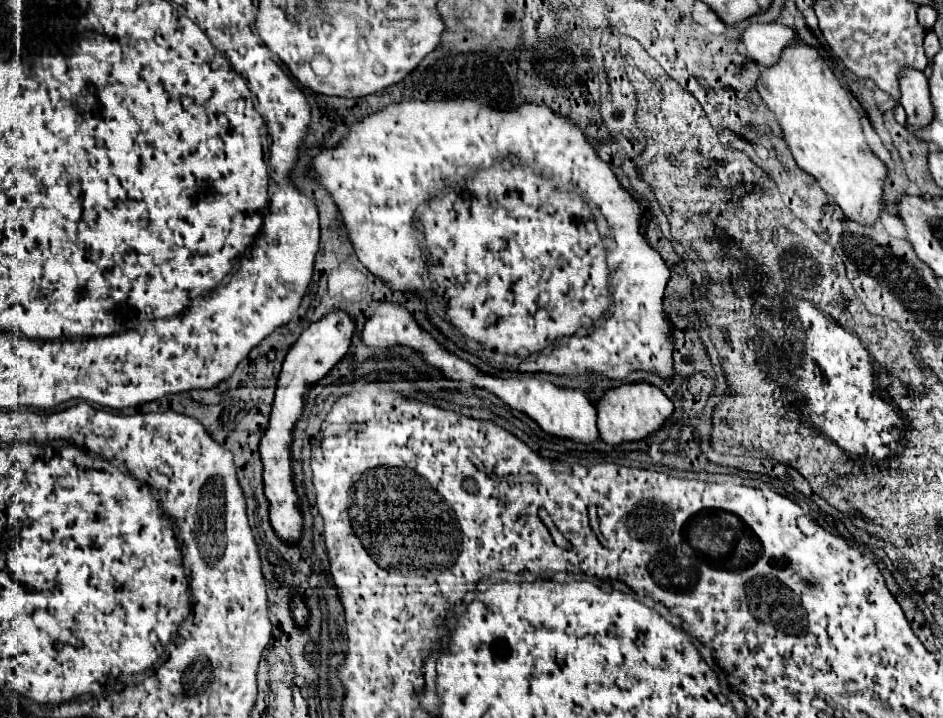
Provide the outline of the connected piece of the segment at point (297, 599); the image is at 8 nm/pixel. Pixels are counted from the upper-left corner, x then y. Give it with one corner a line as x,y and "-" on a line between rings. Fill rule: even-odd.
293,596
291,608
293,608
293,618
295,618
295,622
303,626
303,624
307,622
307,618
309,618
309,610
307,610
305,604
301,602
301,596

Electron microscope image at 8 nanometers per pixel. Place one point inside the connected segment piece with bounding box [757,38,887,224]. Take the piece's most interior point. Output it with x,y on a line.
823,131

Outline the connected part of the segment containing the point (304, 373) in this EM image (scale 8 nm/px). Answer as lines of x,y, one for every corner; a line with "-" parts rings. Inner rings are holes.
335,310
323,316
321,320
309,324
297,342
289,348
283,370
277,382
277,392
275,392
275,402
271,410
271,420
265,430
265,436
261,440
259,452
263,458
263,480
265,480
265,496
269,500
269,512
271,512
271,524
277,532
277,536
285,542
295,542
301,536
301,524
303,518
295,510
297,496
293,492
293,482
291,482
291,462
289,462
289,444
291,444
291,430
301,416
303,400
317,380
327,376
327,372
345,356
349,350
351,338
355,330
355,320
345,312
345,310

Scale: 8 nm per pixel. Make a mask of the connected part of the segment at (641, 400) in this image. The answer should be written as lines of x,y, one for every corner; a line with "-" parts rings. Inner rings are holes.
629,382
617,388
609,388
603,396
595,402
597,408
597,422
599,422
599,436
607,444
621,444
643,440
647,434
659,430
663,422
673,412
673,402
653,384
649,382

